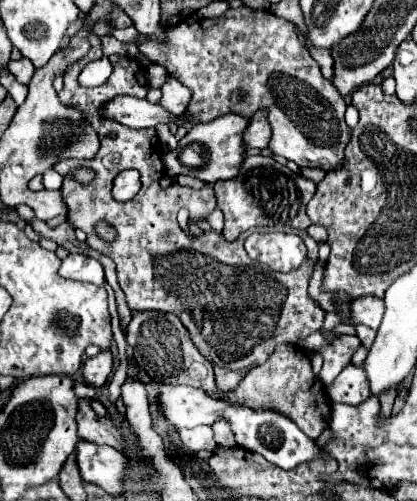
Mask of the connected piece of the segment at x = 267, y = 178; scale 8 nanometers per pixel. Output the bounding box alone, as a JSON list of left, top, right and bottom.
[213,156,315,242]

